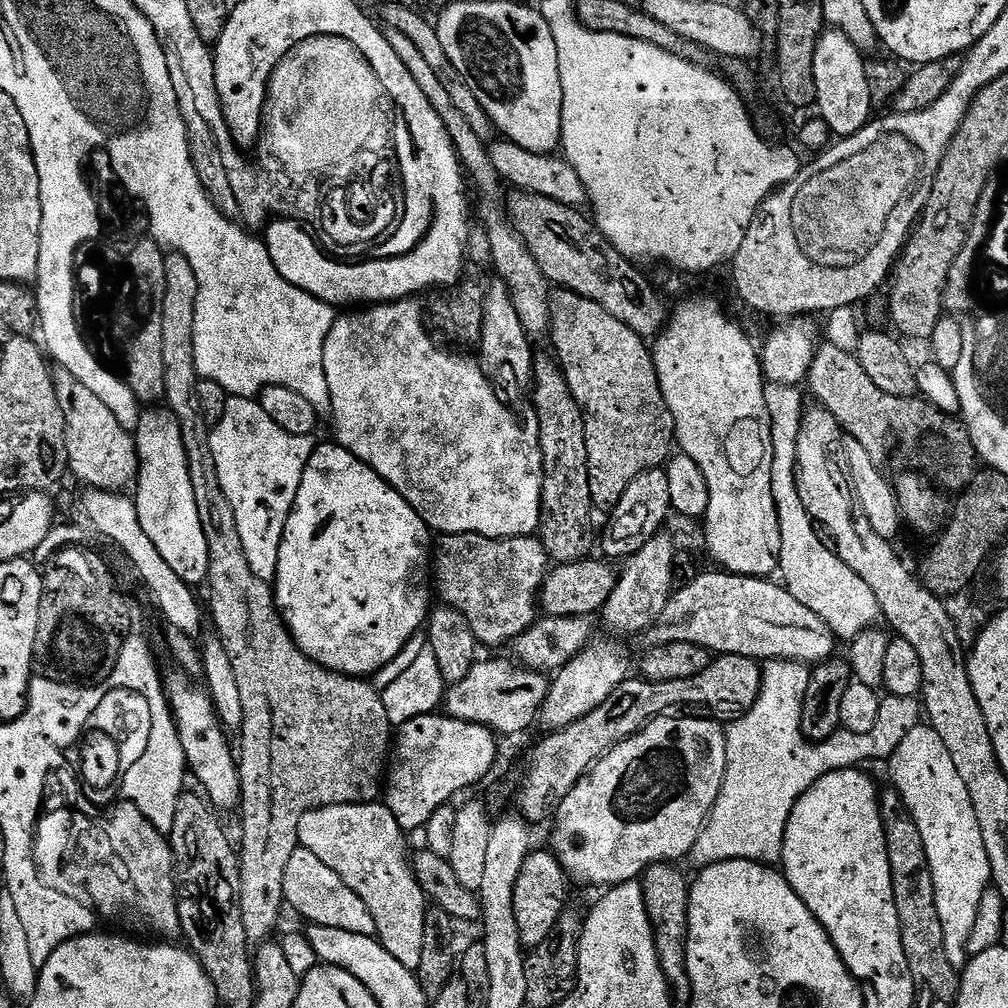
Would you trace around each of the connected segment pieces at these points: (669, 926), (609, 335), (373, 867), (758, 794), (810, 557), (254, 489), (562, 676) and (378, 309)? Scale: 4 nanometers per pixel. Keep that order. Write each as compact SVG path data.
M671 863L651 864L642 877L644 901L650 914L652 929L656 935L658 962L662 966L662 974L677 1005L687 1005L692 999L692 983L688 977L688 894L689 877L679 872L679 867Z
M556 288L553 291L550 298L550 322L550 337L556 347L555 359L564 372L570 394L585 415L584 433L592 506L597 513L611 514L618 502L622 502L626 486L630 486L638 474L666 465L673 451L671 448L674 448L676 427L658 382L652 348L644 345L647 344L645 337L634 334L626 322L618 322L610 310L602 310L598 302L590 302L590 298L582 298L582 294L574 294L568 288Z
M373 802L371 804L331 804L325 808L315 808L310 810L298 822L298 838L300 847L310 850L310 854L315 854L366 902L371 916L374 918L376 927L375 938L379 940L402 966L415 969L418 961L422 959L422 938L426 934L426 914L430 907L430 901L425 896L422 886L418 882L416 873L412 871L412 862L406 833L398 826L394 814L383 802Z
M770 660L763 665L762 671L762 690L758 694L758 702L754 702L754 706L742 718L731 721L727 725L724 737L726 738L726 774L722 782L722 790L718 794L718 798L714 802L712 812L708 815L708 821L704 824L704 828L698 834L698 842L694 842L690 853L690 861L694 866L693 869L708 868L712 864L718 862L726 862L727 860L749 860L755 864L763 864L765 866L776 866L781 863L784 854L784 835L786 834L786 822L790 822L790 814L794 810L794 806L798 802L798 798L802 798L802 794L806 794L806 790L810 790L810 786L814 786L814 782L818 782L818 778L822 778L831 772L837 772L843 768L854 768L864 766L867 760L887 761L893 754L894 750L898 750L898 745L902 743L902 738L906 738L906 734L910 734L910 730L914 730L914 726L918 726L922 722L922 704L917 697L898 698L891 697L892 703L892 736L884 736L883 723L876 724L874 730L870 730L870 734L854 734L853 732L845 732L843 730L835 732L830 738L826 738L821 744L813 744L806 740L800 729L800 719L802 718L803 695L806 694L809 665L800 664L796 660Z
M768 384L764 389L766 394L766 406L772 423L772 445L774 446L774 462L772 463L772 493L774 494L774 506L778 510L778 530L782 530L782 550L780 551L779 575L786 585L788 592L806 606L806 610L814 610L826 626L830 626L832 633L841 641L851 642L855 636L862 634L867 628L873 627L881 619L878 598L874 598L874 590L842 562L842 558L827 543L820 541L821 533L814 523L812 515L802 506L802 497L798 494L796 485L796 459L798 458L798 430L802 426L802 418L806 411L804 404L805 393L794 384Z
M229 396L226 414L210 429L210 449L218 468L218 479L226 501L234 510L250 569L259 579L275 581L282 534L292 513L298 486L302 486L306 462L310 462L316 449L317 437L286 434L286 430L262 410L259 399L247 396Z
M599 642L589 644L584 651L555 673L548 689L542 724L544 720L545 729L555 730L578 722L578 718L590 714L590 710L596 710L602 702L606 702L606 698L610 698L610 694L614 694L614 690L618 690L620 683L629 679L629 676L628 660L618 649Z
M416 298L394 300L390 304L377 304L363 310L352 310L349 316L337 315L334 326L326 338L324 347L324 369L326 370L326 386L330 386L332 411L330 420L336 423L335 443L339 444L354 458L366 462L377 472L388 485L420 515L429 529L436 534L478 534L486 538L502 540L505 536L531 536L540 527L540 507L542 506L542 482L544 481L544 463L542 462L542 446L540 445L540 423L534 414L528 414L524 420L524 428L512 417L512 412L496 397L492 384L488 381L485 369L479 359L459 356L456 352L447 352L432 341L428 333L426 312L420 309L421 301Z

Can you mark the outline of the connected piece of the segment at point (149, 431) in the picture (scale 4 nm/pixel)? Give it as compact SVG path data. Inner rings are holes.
M167 406L145 407L135 426L134 439L140 459L140 474L134 481L138 522L142 522L146 538L158 546L162 559L174 569L178 578L182 578L182 582L203 585L210 570L210 550L207 549L206 535L198 518L180 423Z

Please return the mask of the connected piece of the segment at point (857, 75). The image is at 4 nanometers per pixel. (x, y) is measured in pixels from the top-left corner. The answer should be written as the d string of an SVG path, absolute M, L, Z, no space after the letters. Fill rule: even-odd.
M833 28L825 29L815 47L815 105L819 117L835 137L844 139L852 136L871 121L874 105L865 66L863 53L857 50L846 34Z

